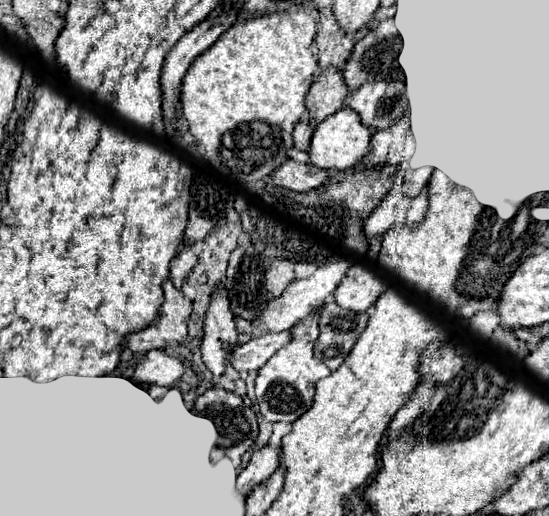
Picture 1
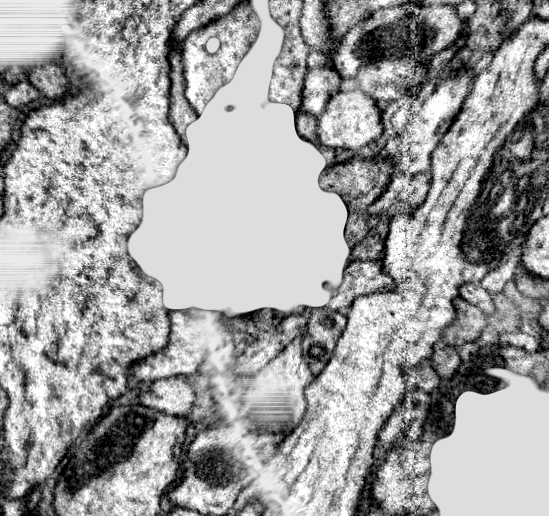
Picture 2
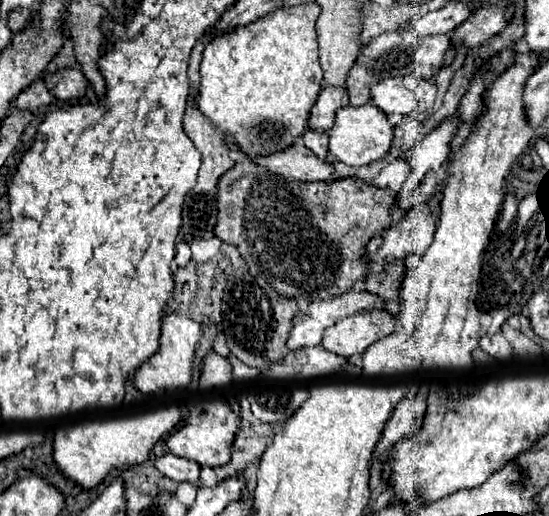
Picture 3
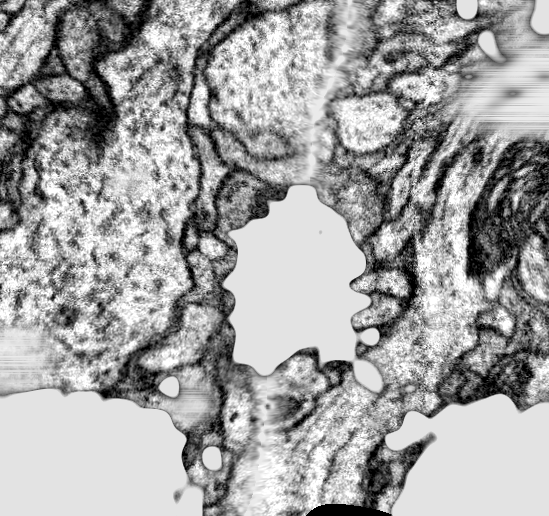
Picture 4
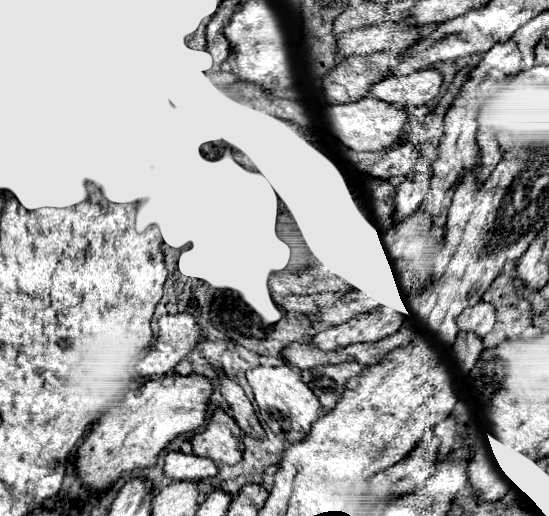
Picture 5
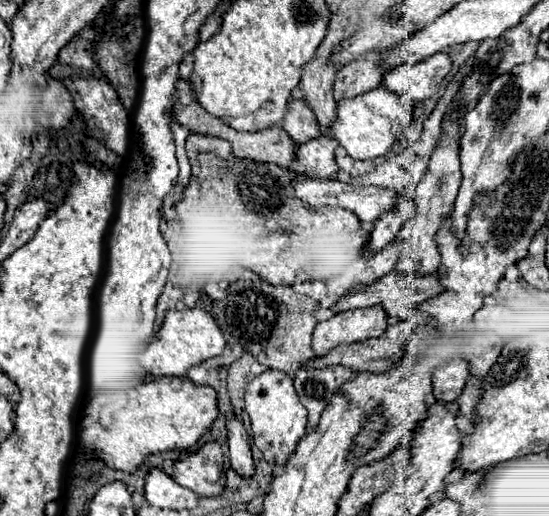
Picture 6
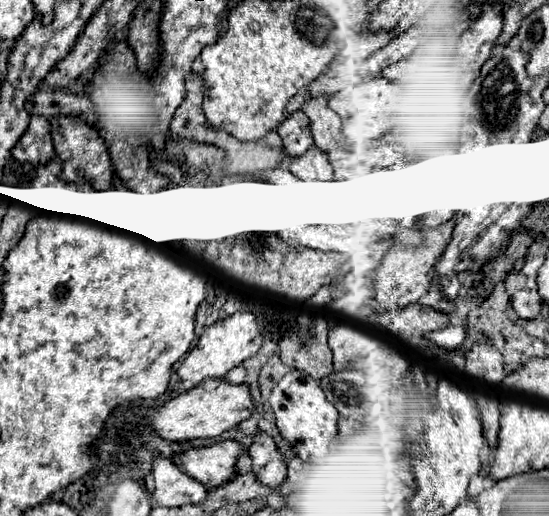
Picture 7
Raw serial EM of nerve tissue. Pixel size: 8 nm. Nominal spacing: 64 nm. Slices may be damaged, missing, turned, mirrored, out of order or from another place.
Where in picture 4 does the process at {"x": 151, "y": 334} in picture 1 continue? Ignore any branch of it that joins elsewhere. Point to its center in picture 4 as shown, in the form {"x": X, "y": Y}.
{"x": 189, "y": 344}

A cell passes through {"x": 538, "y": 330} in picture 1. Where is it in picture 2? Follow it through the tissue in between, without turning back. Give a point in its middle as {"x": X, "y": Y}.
{"x": 534, "y": 287}

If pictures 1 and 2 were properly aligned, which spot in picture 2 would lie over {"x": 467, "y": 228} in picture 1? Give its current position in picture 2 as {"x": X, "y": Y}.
{"x": 475, "y": 190}

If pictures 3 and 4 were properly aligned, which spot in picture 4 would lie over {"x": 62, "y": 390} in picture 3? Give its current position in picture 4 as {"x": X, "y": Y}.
{"x": 49, "y": 371}

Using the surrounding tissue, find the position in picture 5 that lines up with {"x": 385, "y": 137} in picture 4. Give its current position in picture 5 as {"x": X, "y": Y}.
{"x": 381, "y": 136}

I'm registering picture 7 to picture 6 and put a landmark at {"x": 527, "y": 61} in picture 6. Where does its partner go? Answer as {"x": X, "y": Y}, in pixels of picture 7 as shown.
{"x": 512, "y": 45}

